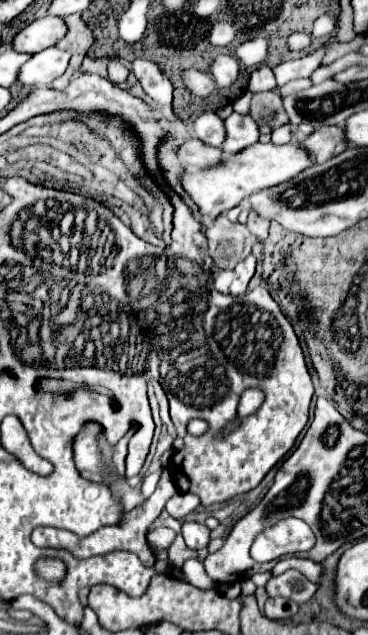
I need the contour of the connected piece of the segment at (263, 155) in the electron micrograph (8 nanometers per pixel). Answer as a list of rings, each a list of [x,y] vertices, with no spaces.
[[[257,142],[255,146],[249,146],[247,150],[241,150],[239,154],[227,158],[219,166],[205,168],[205,170],[185,170],[181,174],[181,182],[189,192],[189,196],[193,198],[193,202],[199,206],[201,214],[209,218],[217,218],[221,212],[239,206],[239,202],[243,198],[249,198],[255,190],[283,184],[295,178],[311,164],[313,164],[311,154],[307,154],[307,150],[301,148],[301,144],[297,142],[289,142],[283,146],[275,146],[271,142],[267,144]]]

